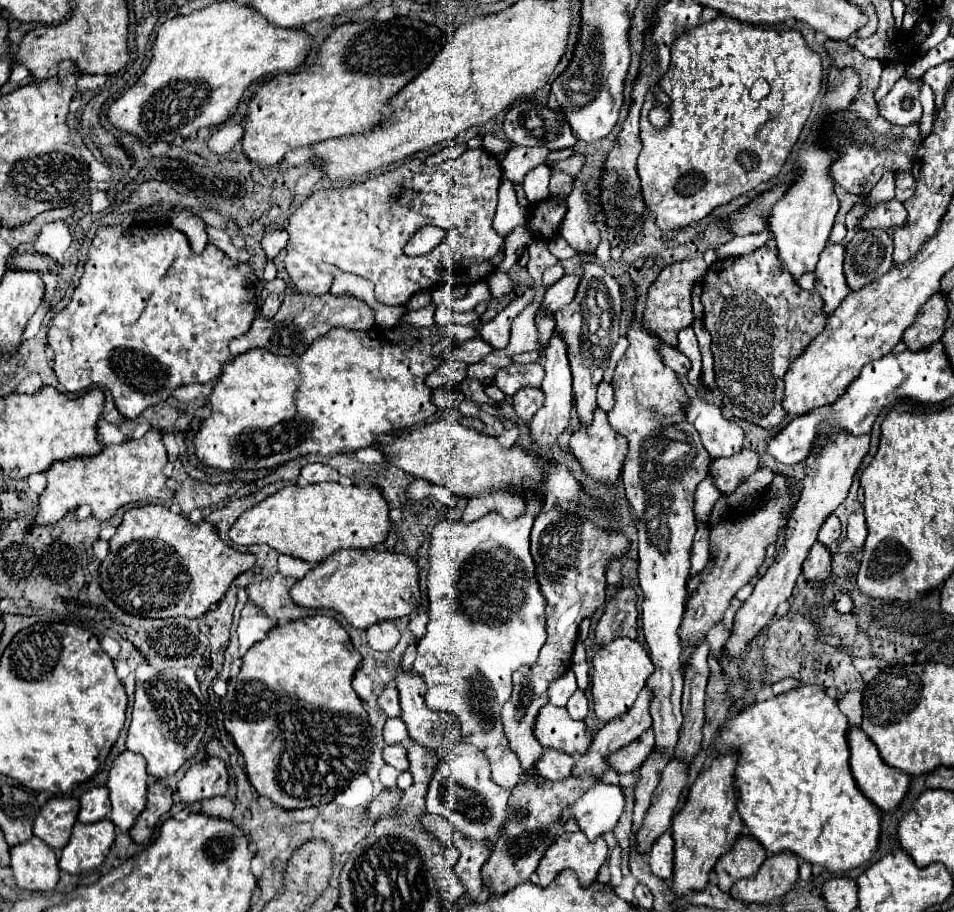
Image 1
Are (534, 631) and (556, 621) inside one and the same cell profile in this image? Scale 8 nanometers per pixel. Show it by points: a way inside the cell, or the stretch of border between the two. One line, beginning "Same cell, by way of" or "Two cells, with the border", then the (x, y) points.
Two cells, with the border (537, 659), (537, 656), (539, 655), (539, 650), (541, 650), (541, 646), (543, 646), (546, 640), (546, 600), (545, 597), (543, 597)

